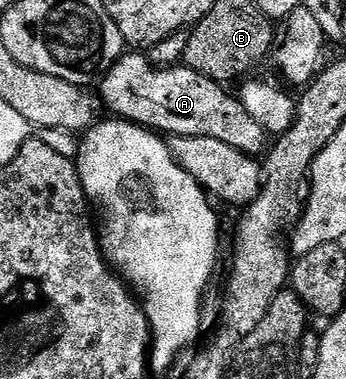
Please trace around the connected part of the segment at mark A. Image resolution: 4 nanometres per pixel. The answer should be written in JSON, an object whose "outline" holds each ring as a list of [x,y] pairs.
{"outline":[[[125,53],[112,66],[98,84],[98,99],[101,104],[109,107],[113,116],[126,119],[130,123],[137,123],[140,127],[147,127],[149,131],[159,133],[164,137],[214,137],[214,141],[222,141],[226,145],[234,145],[242,153],[253,157],[265,154],[266,132],[250,117],[246,109],[240,104],[235,94],[227,95],[225,88],[216,80],[198,73],[194,69],[183,65],[175,67],[157,67],[147,54]]]}

